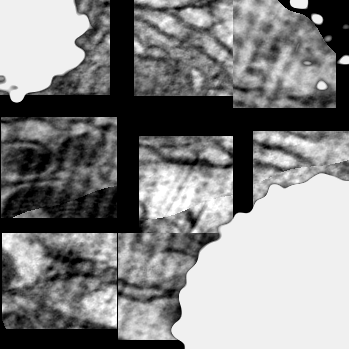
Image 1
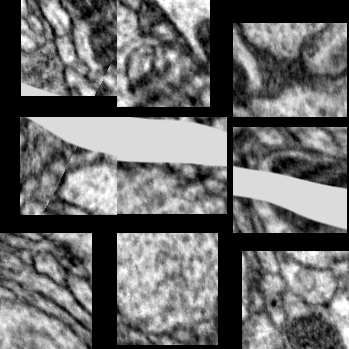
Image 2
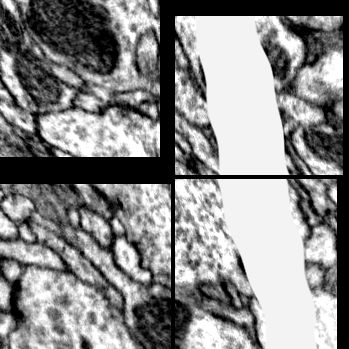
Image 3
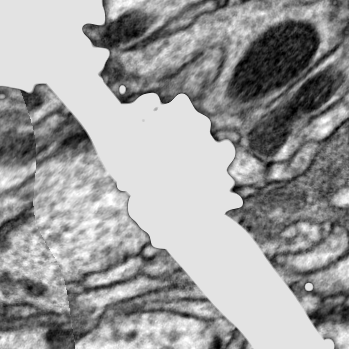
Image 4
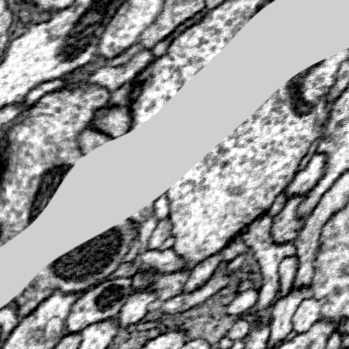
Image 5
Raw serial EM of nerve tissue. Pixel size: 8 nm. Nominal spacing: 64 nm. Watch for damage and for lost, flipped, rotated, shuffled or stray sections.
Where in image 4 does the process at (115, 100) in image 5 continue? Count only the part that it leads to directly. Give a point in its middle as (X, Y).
(194, 79)

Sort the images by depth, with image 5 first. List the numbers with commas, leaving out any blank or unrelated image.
5, 1, 4, 3, 2

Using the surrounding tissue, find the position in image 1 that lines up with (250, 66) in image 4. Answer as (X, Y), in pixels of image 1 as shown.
(111, 208)

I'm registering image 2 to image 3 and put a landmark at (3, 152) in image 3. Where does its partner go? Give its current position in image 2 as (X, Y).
(47, 173)

